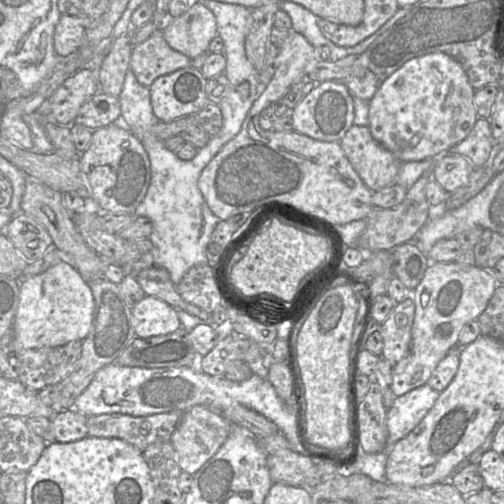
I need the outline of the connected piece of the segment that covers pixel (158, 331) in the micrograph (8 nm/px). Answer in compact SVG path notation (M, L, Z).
M146 295L137 302L132 317L139 338L170 334L181 327L178 311L155 296Z

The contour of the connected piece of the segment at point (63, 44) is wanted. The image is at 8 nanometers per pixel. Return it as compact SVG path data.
M61 14L54 30L54 49L60 57L76 52L83 44L86 28L81 20L69 14Z

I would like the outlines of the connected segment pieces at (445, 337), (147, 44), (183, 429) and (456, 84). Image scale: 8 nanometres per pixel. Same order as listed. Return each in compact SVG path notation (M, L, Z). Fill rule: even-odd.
M457 262L430 263L423 279L408 297L415 304L411 350L393 366L392 391L395 397L427 384L439 362L458 345L463 327L478 319L498 286L499 283L488 270L477 265L464 266Z
M161 29L133 46L130 68L138 82L149 87L158 77L191 66L191 59L172 49Z
M195 405L183 412L177 428L170 437L181 471L195 474L215 455L229 433L230 423L219 412L214 412L204 405Z
M430 53L404 63L379 87L369 101L369 125L372 137L401 163L422 161L449 150L472 131L478 114L474 106L475 89L462 66L445 53Z

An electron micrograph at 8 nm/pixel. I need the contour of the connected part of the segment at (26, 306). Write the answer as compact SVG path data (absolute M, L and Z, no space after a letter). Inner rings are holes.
M65 261L45 272L20 279L20 297L12 329L10 353L82 341L91 329L95 301L89 283Z

